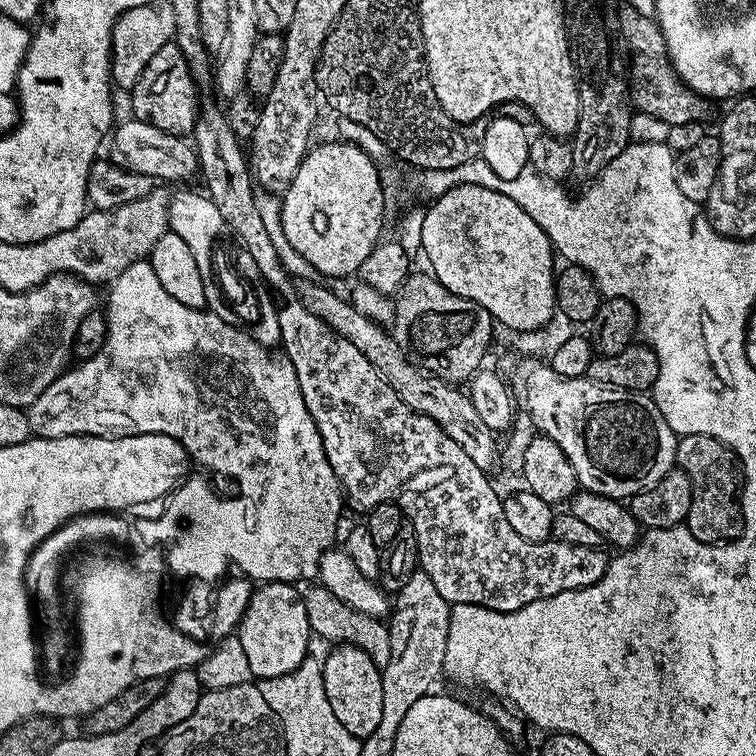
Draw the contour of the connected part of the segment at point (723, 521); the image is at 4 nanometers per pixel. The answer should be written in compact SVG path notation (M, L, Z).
M706 434L681 436L676 441L675 467L690 478L692 497L686 525L694 536L707 544L722 544L744 531L742 469L736 453L723 440Z

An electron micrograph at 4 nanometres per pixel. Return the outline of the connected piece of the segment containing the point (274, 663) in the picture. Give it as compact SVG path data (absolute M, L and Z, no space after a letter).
M281 580L264 582L253 591L248 608L244 612L238 627L238 637L244 650L253 677L260 680L278 678L282 674L290 674L304 660L309 659L308 636L313 635L310 622L306 618L306 606L301 589L295 583L284 584Z

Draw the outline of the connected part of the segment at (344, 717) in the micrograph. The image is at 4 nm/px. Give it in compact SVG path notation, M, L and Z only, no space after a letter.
M341 644L335 648L328 657L323 657L322 667L324 670L324 689L326 698L330 698L330 707L334 710L334 715L338 717L338 722L350 730L358 738L372 735L378 727L378 722L382 719L382 668L381 665L375 664L356 644Z

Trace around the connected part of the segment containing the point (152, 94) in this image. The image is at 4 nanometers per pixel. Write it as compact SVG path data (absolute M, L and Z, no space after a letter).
M175 42L162 46L150 62L146 62L136 83L130 89L130 95L132 95L131 115L142 123L157 127L166 134L183 138L195 129L202 100L201 97L196 97L198 95L196 80L182 50Z

